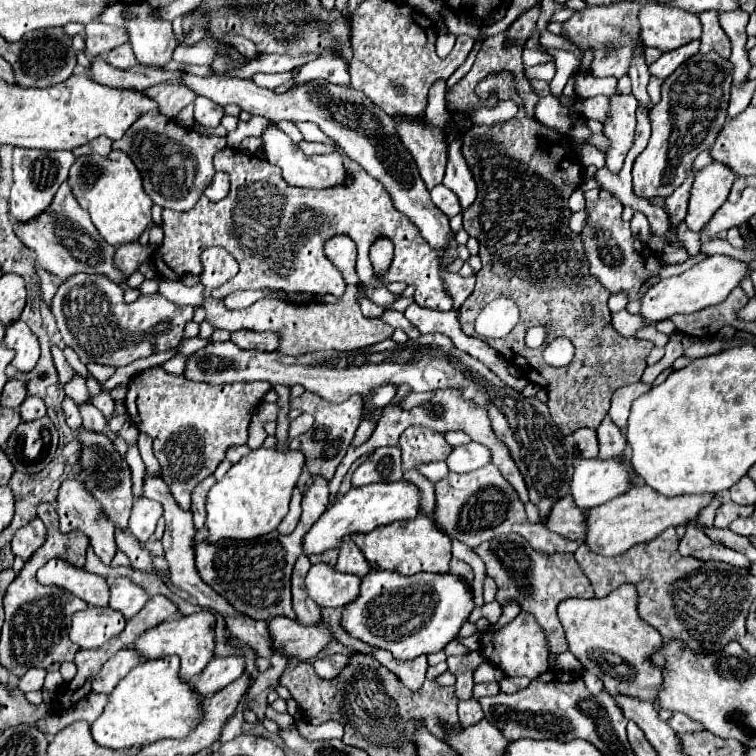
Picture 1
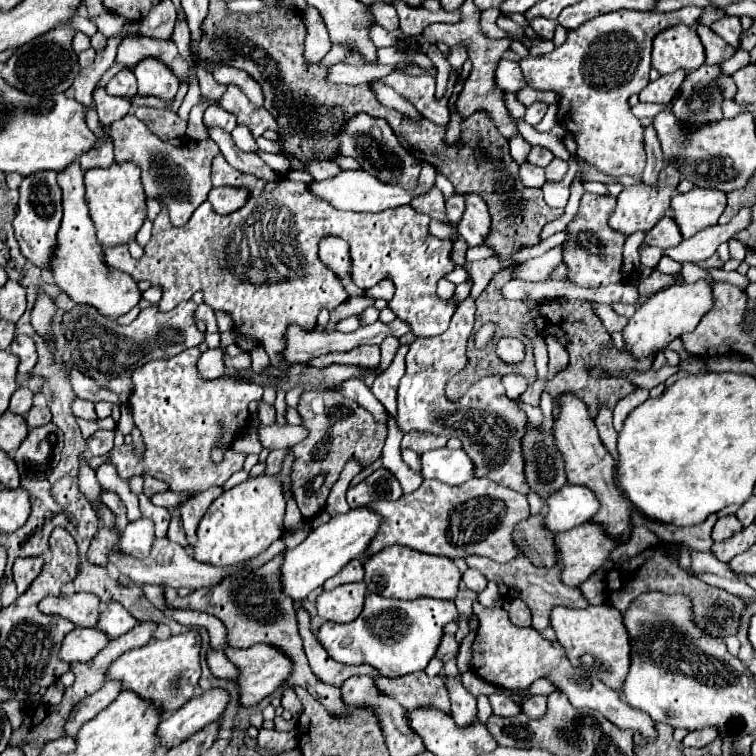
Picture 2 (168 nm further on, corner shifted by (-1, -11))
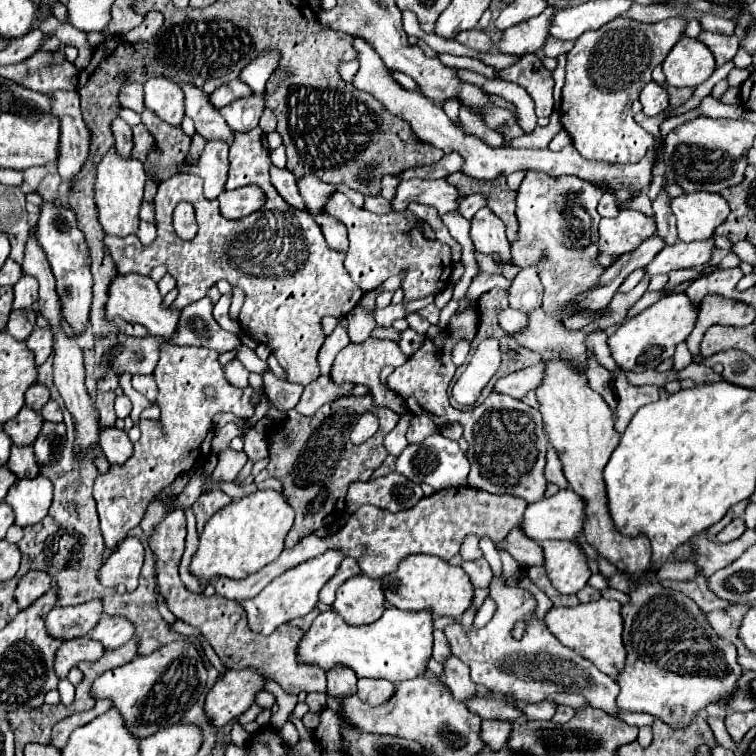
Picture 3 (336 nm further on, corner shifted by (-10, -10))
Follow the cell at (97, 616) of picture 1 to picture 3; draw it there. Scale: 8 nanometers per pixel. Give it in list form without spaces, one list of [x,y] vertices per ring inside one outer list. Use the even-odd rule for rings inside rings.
[[[75,637],[65,641],[57,655],[55,655],[55,671],[59,679],[67,677],[69,669],[75,667],[79,661],[97,661],[105,653],[103,643],[91,639],[91,637]]]

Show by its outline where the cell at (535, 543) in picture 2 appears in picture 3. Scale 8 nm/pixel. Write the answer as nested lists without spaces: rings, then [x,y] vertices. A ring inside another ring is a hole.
[[[515,529],[507,535],[507,539],[503,541],[503,549],[507,553],[511,553],[515,557],[515,561],[519,563],[519,567],[531,567],[531,565],[543,565],[545,557],[543,557],[543,549],[537,541],[529,539],[523,531]]]

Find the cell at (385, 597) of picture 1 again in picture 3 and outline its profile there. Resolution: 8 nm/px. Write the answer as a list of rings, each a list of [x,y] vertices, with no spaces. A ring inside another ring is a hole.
[[[385,607],[383,615],[371,625],[353,627],[331,609],[319,613],[303,635],[297,653],[303,663],[317,663],[325,671],[339,663],[351,667],[357,677],[391,679],[393,683],[413,679],[427,669],[433,653],[433,613],[427,609],[403,611],[397,607]]]

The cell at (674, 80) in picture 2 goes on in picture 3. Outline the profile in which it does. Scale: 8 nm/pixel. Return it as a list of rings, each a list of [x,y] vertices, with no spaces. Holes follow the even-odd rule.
[[[651,81],[643,87],[639,101],[643,105],[643,113],[645,115],[659,115],[661,111],[667,109],[669,105],[669,93],[665,91],[665,87],[661,87],[659,83]]]

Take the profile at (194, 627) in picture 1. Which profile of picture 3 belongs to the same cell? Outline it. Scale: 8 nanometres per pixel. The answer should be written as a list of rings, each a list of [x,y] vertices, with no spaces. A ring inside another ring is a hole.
[[[179,639],[159,647],[151,655],[137,655],[127,665],[105,671],[95,681],[93,691],[97,699],[113,699],[113,705],[125,717],[127,729],[135,737],[143,739],[163,727],[179,723],[203,693],[205,681],[207,669],[195,643],[189,639]]]

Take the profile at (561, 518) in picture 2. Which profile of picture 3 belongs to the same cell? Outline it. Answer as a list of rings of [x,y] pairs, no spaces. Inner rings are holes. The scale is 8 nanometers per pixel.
[[[559,489],[553,497],[531,503],[521,529],[537,543],[547,539],[575,539],[583,531],[585,501],[571,489]]]

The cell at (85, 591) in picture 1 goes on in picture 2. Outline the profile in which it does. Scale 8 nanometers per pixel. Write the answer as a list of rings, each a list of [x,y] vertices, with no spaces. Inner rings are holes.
[[[78,592],[70,598],[60,598],[60,596],[46,596],[38,608],[44,614],[50,616],[62,616],[66,620],[70,620],[72,624],[80,626],[80,628],[94,628],[100,612],[98,612],[98,596],[94,594],[86,594],[86,592]]]

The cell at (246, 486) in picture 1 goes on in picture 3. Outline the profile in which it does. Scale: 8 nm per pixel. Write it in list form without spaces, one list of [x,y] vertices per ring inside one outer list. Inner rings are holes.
[[[273,489],[255,491],[241,501],[231,501],[207,521],[199,537],[199,549],[191,561],[193,575],[199,581],[209,581],[215,575],[243,579],[251,571],[259,571],[259,567],[281,555],[283,539],[293,525],[293,517],[295,511],[289,501]]]

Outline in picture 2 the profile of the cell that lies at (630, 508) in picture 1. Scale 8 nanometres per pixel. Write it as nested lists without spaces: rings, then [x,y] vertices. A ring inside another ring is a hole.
[[[586,522],[586,524],[580,524],[578,528],[572,528],[568,532],[556,534],[554,546],[556,546],[556,552],[558,552],[556,560],[558,560],[558,564],[562,564],[560,580],[566,586],[580,586],[594,570],[598,570],[604,564],[604,560],[608,560],[610,552],[618,546],[618,540],[616,538],[610,538],[604,532],[602,526],[592,524],[592,522]]]

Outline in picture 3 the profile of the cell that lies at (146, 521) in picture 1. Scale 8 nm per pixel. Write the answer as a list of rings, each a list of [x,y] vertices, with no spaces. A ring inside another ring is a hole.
[[[137,537],[123,539],[123,543],[117,545],[111,557],[103,563],[99,571],[99,581],[105,587],[125,585],[127,591],[133,591],[137,587],[139,571],[143,567],[143,557],[145,549]]]

